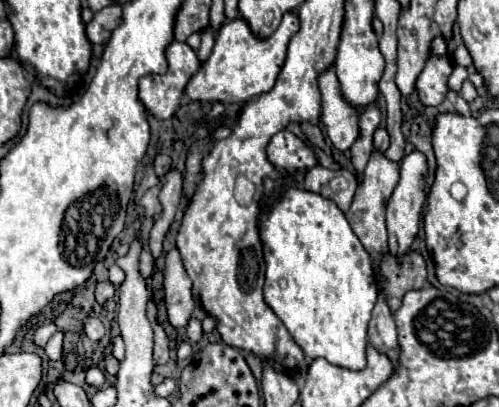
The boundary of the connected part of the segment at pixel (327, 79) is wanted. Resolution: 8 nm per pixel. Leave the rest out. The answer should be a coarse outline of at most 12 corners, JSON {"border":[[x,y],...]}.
{"border":[[334,67],[318,81],[322,123],[336,149],[358,137],[358,113],[342,99]]}

